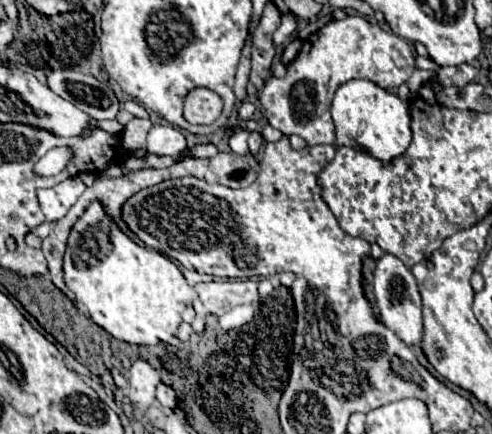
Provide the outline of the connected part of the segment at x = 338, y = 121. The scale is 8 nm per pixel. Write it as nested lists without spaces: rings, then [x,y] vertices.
[[[352,79],[340,85],[330,111],[336,127],[336,145],[362,149],[380,161],[388,161],[402,155],[412,141],[408,101],[368,79]]]

